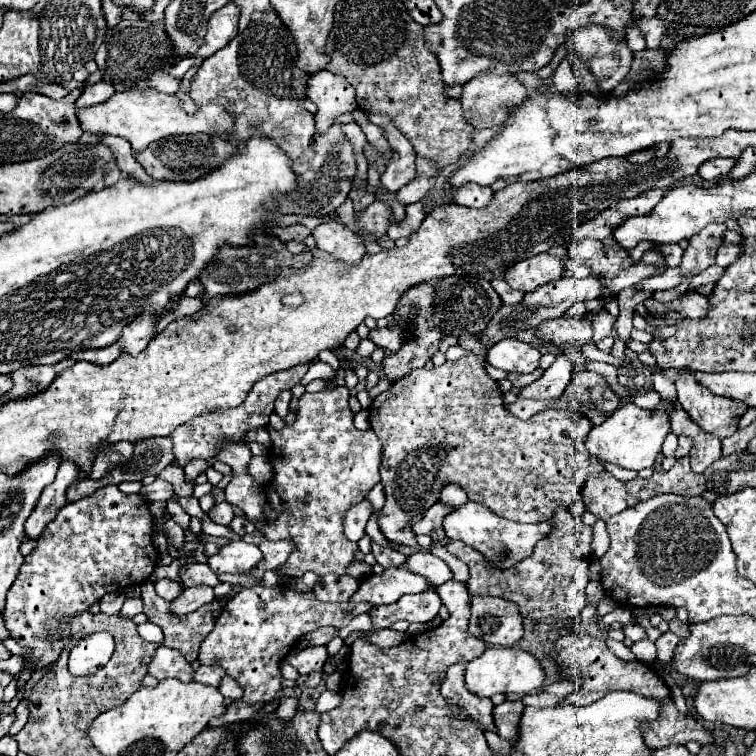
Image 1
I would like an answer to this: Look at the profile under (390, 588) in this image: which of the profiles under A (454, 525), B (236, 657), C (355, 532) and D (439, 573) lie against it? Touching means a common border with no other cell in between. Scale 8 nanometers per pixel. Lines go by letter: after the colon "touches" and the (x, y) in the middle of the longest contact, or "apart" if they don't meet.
A: apart
B: touches (363, 601)
C: apart
D: touches (418, 574)

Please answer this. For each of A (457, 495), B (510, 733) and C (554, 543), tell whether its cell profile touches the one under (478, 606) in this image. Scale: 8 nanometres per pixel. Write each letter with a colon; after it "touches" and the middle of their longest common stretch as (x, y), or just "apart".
A: apart
B: apart
C: touches (504, 599)

